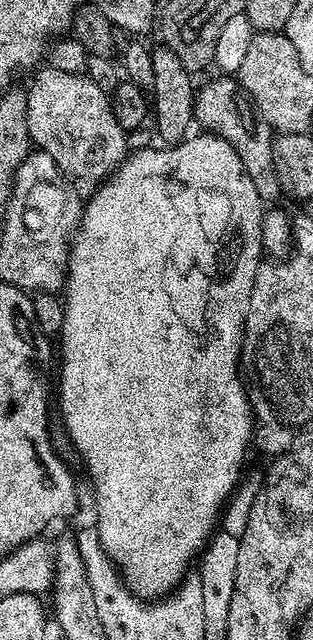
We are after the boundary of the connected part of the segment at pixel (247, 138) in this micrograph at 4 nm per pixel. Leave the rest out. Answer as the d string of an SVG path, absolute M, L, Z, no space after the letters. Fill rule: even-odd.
M215 75L212 81L207 81L203 86L195 89L195 116L194 120L200 125L200 130L227 141L235 149L235 154L242 159L247 173L253 179L259 196L264 202L271 203L275 196L280 196L281 186L275 172L275 159L270 148L263 145L255 145L243 117L239 114L239 105L235 102L235 89L237 93L237 81L231 75Z

